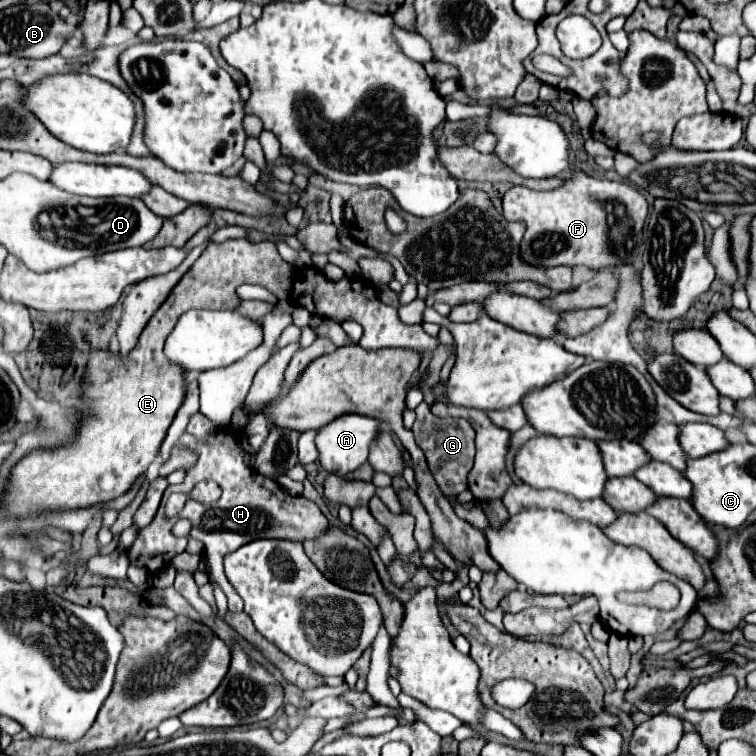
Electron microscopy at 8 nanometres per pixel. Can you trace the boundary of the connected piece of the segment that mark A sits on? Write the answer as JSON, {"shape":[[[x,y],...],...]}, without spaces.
{"shape":[[[349,413],[349,415],[341,415],[335,421],[327,423],[323,429],[317,429],[315,435],[315,445],[319,449],[319,463],[327,473],[333,475],[347,475],[351,471],[355,471],[357,467],[361,467],[367,461],[369,455],[369,445],[375,439],[379,431],[379,421],[365,417],[365,415],[357,415],[357,413]]]}

